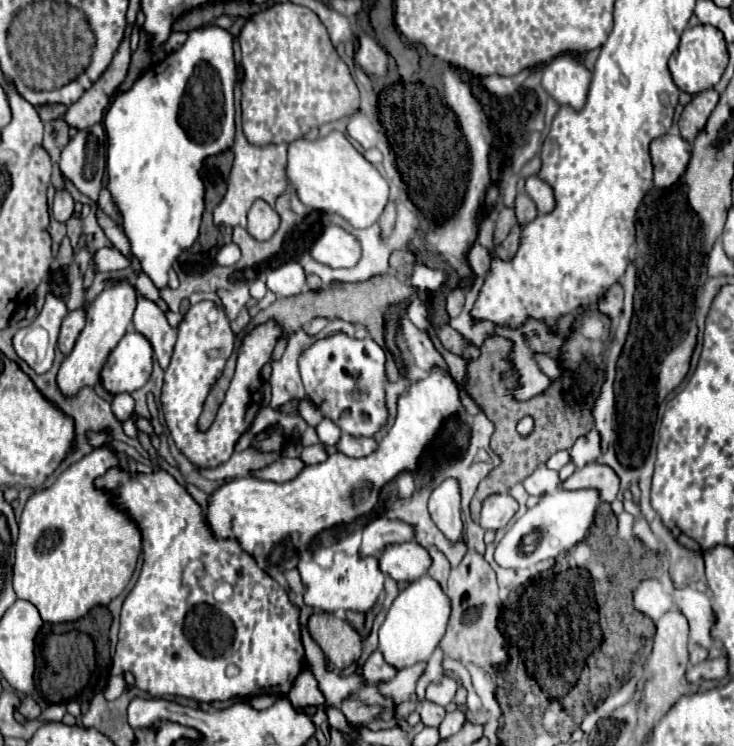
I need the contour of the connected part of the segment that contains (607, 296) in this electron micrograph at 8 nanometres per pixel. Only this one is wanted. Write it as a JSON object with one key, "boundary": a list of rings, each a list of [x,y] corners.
{"boundary":[[[620,283],[612,285],[612,289],[608,289],[608,293],[604,293],[604,297],[598,301],[598,309],[608,315],[610,319],[616,319],[622,311],[622,299],[624,299],[624,289]]]}

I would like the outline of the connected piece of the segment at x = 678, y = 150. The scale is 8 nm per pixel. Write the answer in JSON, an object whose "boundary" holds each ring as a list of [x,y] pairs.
{"boundary":[[[666,133],[662,137],[656,137],[650,143],[650,157],[654,165],[654,185],[662,189],[674,185],[682,177],[690,161],[690,151],[692,151],[692,143],[684,141],[680,135]]]}

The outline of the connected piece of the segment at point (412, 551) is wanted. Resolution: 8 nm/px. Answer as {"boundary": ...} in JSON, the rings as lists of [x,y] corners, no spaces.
{"boundary":[[[416,541],[390,545],[380,555],[380,571],[388,573],[396,581],[406,583],[414,583],[422,575],[426,575],[430,565],[432,559],[428,551]]]}

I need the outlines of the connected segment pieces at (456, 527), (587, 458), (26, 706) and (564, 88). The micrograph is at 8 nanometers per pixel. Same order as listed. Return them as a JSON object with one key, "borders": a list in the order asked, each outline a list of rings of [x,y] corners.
{"borders":[[[[454,479],[444,481],[438,489],[432,491],[428,501],[428,511],[432,521],[444,533],[450,543],[460,541],[462,537],[462,519],[460,519],[460,491]]],[[[592,429],[590,433],[586,433],[584,437],[580,437],[580,439],[574,443],[574,447],[570,449],[572,461],[558,471],[560,481],[564,483],[564,481],[574,473],[576,467],[584,467],[586,463],[596,461],[596,459],[600,457],[600,453],[602,453],[602,451],[600,451],[600,433],[598,433],[596,429]]],[[[24,697],[22,703],[20,703],[20,707],[18,707],[18,711],[20,711],[26,719],[36,719],[36,717],[40,715],[40,707],[38,707],[38,703],[36,703],[32,697]]],[[[558,55],[554,57],[546,67],[542,75],[542,87],[544,91],[558,103],[558,105],[570,105],[572,109],[580,111],[586,103],[588,95],[588,85],[590,85],[592,73],[574,57],[574,55]]]]}

